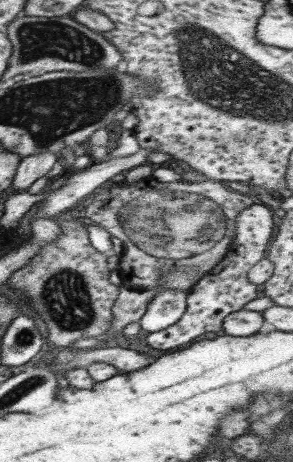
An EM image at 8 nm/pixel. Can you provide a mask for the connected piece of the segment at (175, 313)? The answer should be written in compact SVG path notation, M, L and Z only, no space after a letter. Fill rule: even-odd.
M172 287L158 290L157 294L150 298L150 303L146 305L146 310L137 321L139 327L152 333L176 323L185 312L187 292L188 290Z

